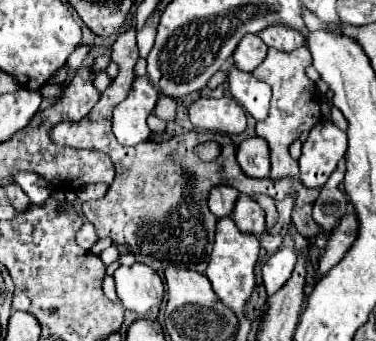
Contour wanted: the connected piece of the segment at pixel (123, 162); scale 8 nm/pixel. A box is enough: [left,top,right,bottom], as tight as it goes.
[51,18,323,272]

